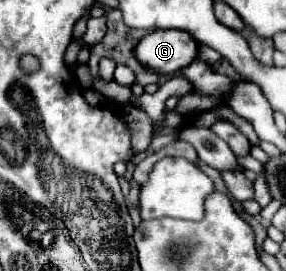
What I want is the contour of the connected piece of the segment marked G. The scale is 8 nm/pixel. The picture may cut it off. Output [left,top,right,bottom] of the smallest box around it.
[133,30,197,76]

